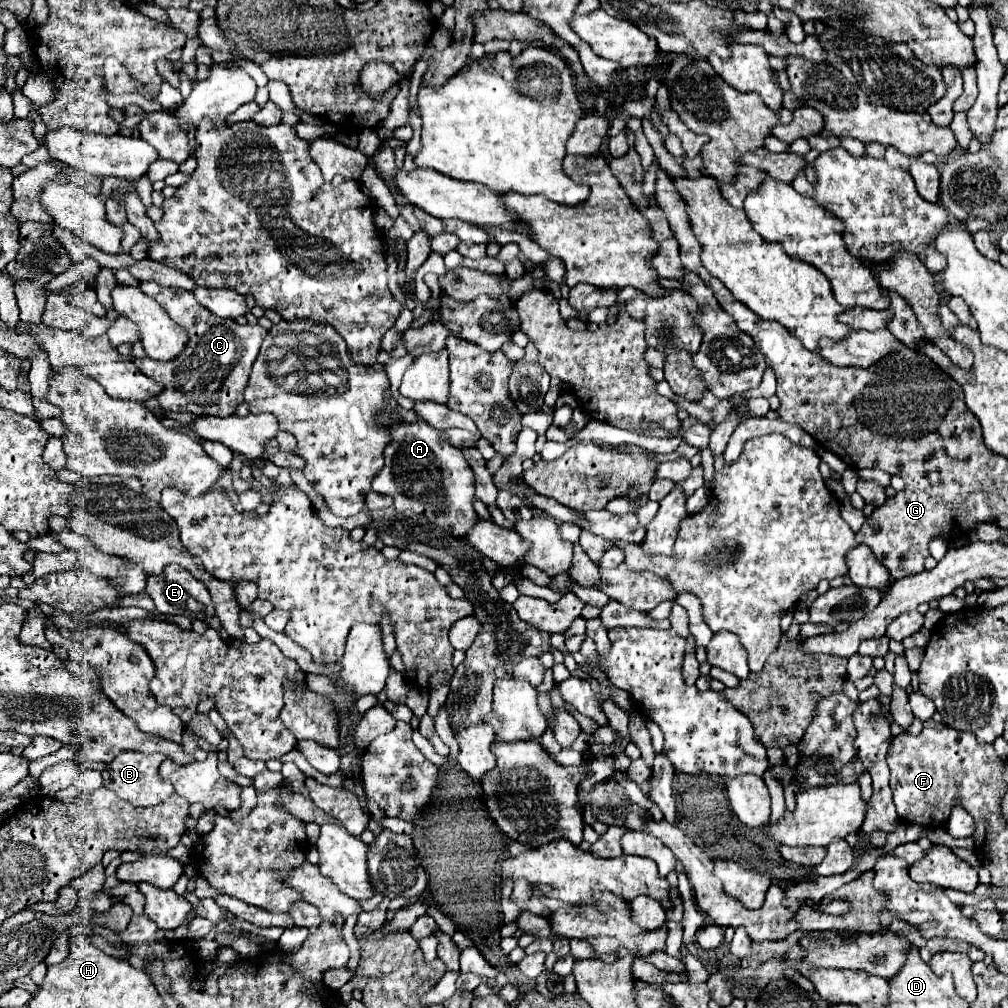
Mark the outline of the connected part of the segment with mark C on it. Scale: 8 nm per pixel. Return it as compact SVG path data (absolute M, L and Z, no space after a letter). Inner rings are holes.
M142 282L142 292L154 298L168 314L188 330L190 342L184 352L170 360L158 362L152 358L134 358L134 364L152 380L164 384L164 392L158 396L158 404L170 412L192 412L202 416L230 416L244 402L244 388L250 378L250 368L260 352L260 344L266 330L250 324L238 324L230 318L218 318L210 310L202 308L192 292L158 286L156 282Z

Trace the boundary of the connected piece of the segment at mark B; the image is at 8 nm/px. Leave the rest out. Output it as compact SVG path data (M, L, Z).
M120 752L102 772L104 776L104 786L114 790L120 798L128 800L134 806L154 806L170 798L174 794L174 786L170 782L164 782L158 774L160 764L166 760L162 754L140 754L140 752Z

